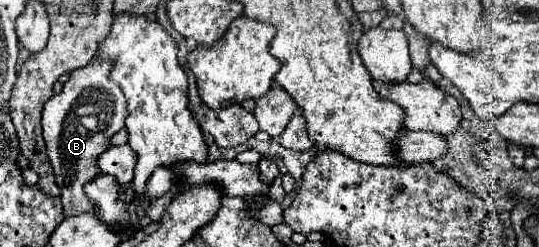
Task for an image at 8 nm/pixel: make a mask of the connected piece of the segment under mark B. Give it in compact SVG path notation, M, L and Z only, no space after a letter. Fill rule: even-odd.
M91 61L87 67L73 71L71 79L63 85L61 95L53 95L43 109L43 139L61 189L61 203L67 217L93 211L93 205L83 193L83 185L101 173L95 163L97 155L107 149L109 137L125 127L125 123L109 123L115 119L121 121L127 115L125 97L119 85L109 81L109 69L111 61Z

